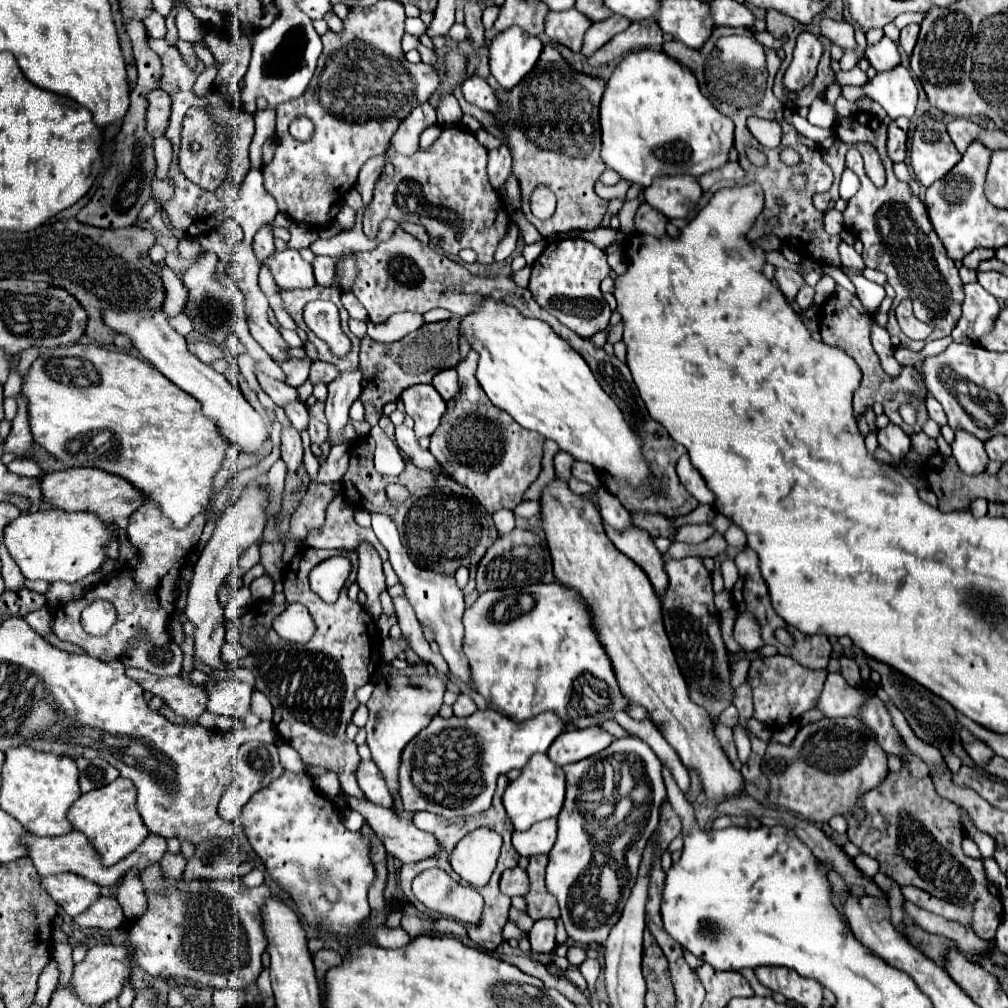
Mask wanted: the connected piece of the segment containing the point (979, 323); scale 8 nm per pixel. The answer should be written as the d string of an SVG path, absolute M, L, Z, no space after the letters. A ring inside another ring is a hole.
M978 282L964 284L964 302L962 302L962 316L952 330L954 342L976 344L980 336L988 334L992 322L996 320L1000 306L994 296L990 296Z

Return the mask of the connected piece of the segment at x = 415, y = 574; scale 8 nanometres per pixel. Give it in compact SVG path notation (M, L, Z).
M372 514L372 530L376 534L376 538L382 542L382 546L388 550L390 554L390 562L394 572L400 578L400 584L404 586L404 594L406 600L410 602L410 606L414 610L424 610L424 614L428 614L428 622L420 622L428 628L432 628L434 634L434 642L440 646L440 654L444 656L444 660L448 662L448 668L454 676L458 676L468 688L470 686L470 670L468 670L468 662L466 656L462 652L462 636L464 636L464 628L462 628L462 612L464 612L464 592L462 588L456 584L456 578L452 574L440 574L436 570L424 570L420 566L412 566L412 560L408 556L408 552L404 550L404 546L400 544L400 536L398 530L392 522L390 516L386 514Z

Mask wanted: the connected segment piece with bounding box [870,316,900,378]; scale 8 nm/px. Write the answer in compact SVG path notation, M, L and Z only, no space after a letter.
M870 316L870 326L872 326L872 334L870 334L872 346L874 346L874 350L876 350L878 356L880 356L882 368L884 368L892 378L896 378L896 376L900 374L900 364L898 364L896 358L894 358L894 346L892 346L892 342L890 342L890 334L886 332L886 328L882 328L882 326L874 320L874 316Z

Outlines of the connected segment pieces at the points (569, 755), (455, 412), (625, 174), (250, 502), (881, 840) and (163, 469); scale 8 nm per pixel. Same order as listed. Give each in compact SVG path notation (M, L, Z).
M590 726L584 730L568 730L566 734L560 734L556 742L552 742L548 750L548 758L556 766L566 766L580 762L588 756L598 754L606 746L610 746L614 740L612 734L604 732L598 726Z
M474 350L458 364L456 372L460 378L460 392L448 402L438 430L430 436L430 452L442 470L458 484L466 486L490 514L502 508L516 508L524 502L528 486L538 478L544 438L516 426L508 414L496 410L496 406L488 402L488 396L476 382Z
M656 50L632 52L616 66L600 102L600 128L604 164L624 180L642 184L644 188L650 186L656 176L688 174L698 178L718 170L728 162L728 152L734 146L734 122L728 116L722 116L708 98L702 96L694 74L686 66Z
M250 486L242 492L240 500L234 506L226 508L226 512L216 524L212 538L204 546L200 560L194 566L194 576L188 588L188 604L184 614L194 624L194 662L200 662L210 670L226 666L220 654L220 648L224 644L224 608L218 604L218 588L228 578L232 562L238 558L238 554L262 538L264 514L260 510L260 498L260 490L256 490L256 486Z
M902 766L902 770L898 774L888 774L884 778L884 782L880 782L880 786L866 792L864 796L860 796L858 806L866 812L866 818L854 818L852 814L844 816L848 822L846 834L848 834L850 842L856 844L864 854L876 858L880 862L880 872L886 874L888 878L892 878L898 886L912 884L912 886L916 886L916 888L920 888L936 898L948 900L948 902L956 902L956 904L970 902L974 906L972 930L976 932L978 938L992 942L996 928L1004 916L1002 898L1000 898L1000 892L994 886L990 886L990 882L986 880L982 860L966 856L960 848L960 840L964 838L964 830L962 830L962 822L960 822L958 804L938 796L936 788L928 776L914 780L908 774L908 768Z
M96 344L60 346L36 358L22 378L18 398L28 402L34 442L64 462L64 466L92 466L126 478L138 490L154 494L154 502L162 506L162 512L176 528L186 526L192 516L204 512L212 478L230 444L218 434L212 420L202 414L200 402L164 378L150 362Z

